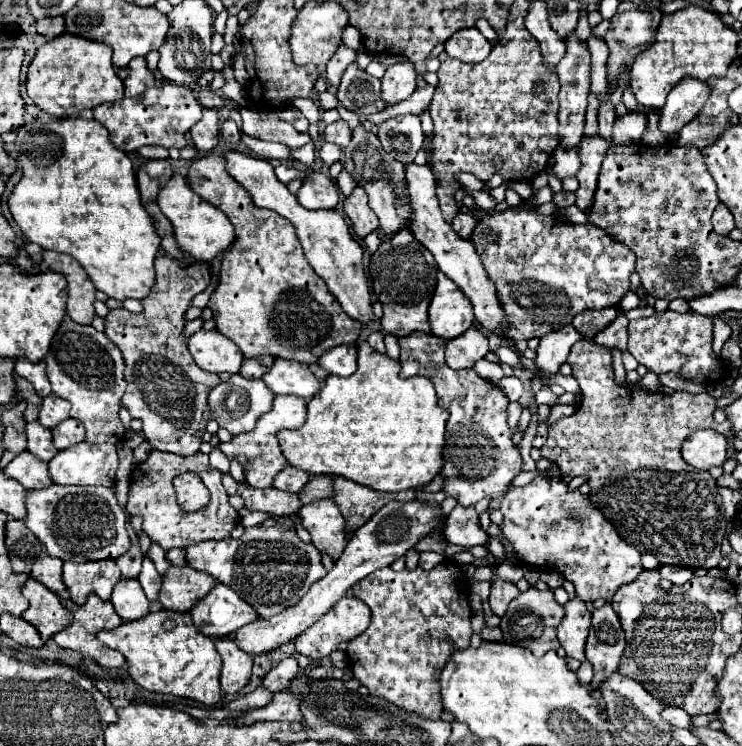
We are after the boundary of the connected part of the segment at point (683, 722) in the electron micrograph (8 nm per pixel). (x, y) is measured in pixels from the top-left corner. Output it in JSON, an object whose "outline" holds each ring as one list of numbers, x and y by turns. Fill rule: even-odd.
{"outline":[[667,706,667,710,663,710,663,720,667,720,671,726,679,726,679,728,687,728,687,730,693,728,691,716,687,716,681,708]]}

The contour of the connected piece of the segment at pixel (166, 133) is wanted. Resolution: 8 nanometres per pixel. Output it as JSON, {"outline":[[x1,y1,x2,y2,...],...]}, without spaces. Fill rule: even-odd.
{"outline":[[133,58,125,68,117,70,117,76,125,84,125,96,119,102,93,108,93,118,109,130,111,142,123,152,135,152,147,144,183,148,187,144,189,128,203,116,203,108,193,96,193,90,167,80,157,80,147,68,145,58]]}

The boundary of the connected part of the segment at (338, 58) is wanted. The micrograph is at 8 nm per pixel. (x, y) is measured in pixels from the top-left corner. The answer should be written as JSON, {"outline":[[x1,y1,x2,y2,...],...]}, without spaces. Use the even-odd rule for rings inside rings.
{"outline":[[339,44,339,50,335,50,335,54,331,56,331,60,327,62,327,70,325,70,325,78,329,84,339,86,341,76,345,72,345,68,353,62,353,58,357,58,357,52,347,48,345,44]]}

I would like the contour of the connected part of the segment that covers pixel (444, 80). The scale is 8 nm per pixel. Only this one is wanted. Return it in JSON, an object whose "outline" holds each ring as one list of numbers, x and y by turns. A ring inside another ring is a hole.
{"outline":[[511,6,509,8,507,30,503,36,499,36,499,42,493,46,493,50,485,62,465,64,459,60,445,60,441,64,441,68,437,70,439,86,437,86,433,102,429,106,435,128,433,128,433,140,431,140,431,152,429,152,431,158,429,158,427,166,437,176,437,198,441,202,441,208,445,210,445,214,449,214,447,208,451,208,451,204,455,204,455,192,461,188,459,180,455,178,457,174,471,172,479,180,489,180,493,176,493,158,503,156,503,168,501,168,503,178,529,182,535,178,535,174,543,172,543,168,551,160,551,154,559,146,559,136,557,136,559,80,557,80,557,74,553,70,549,70,547,64,543,62,539,42,535,42,535,38,531,38,529,30,523,24,527,8,529,6],[535,80,549,84,541,98,535,98,535,94,533,94]]}

